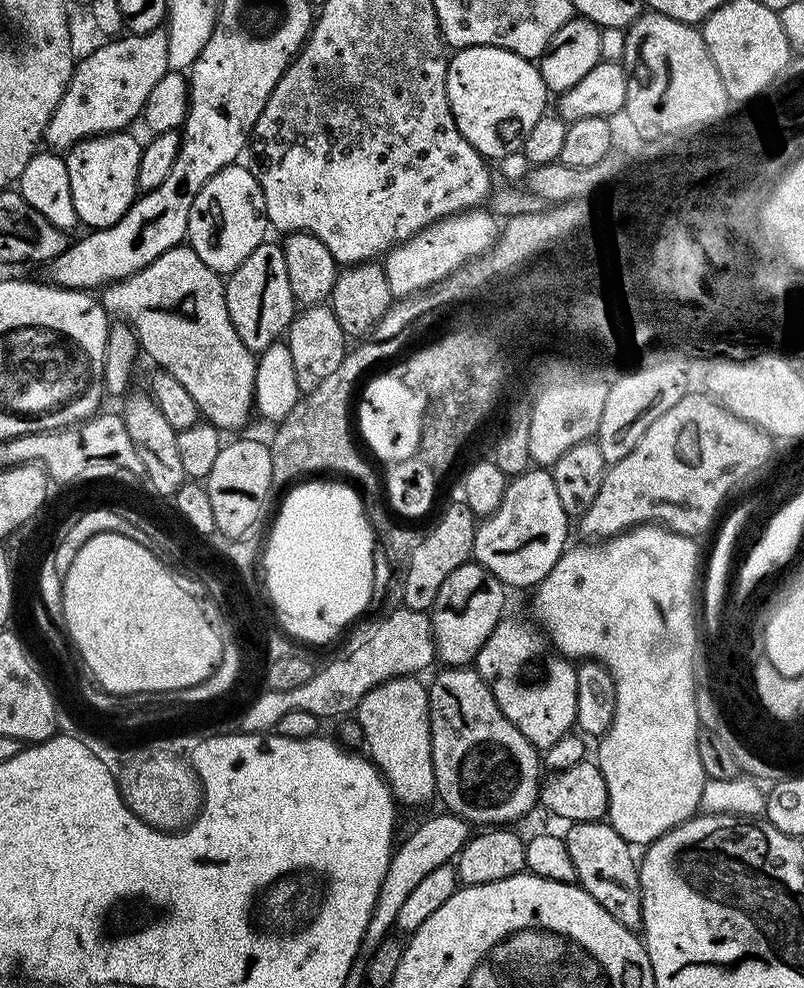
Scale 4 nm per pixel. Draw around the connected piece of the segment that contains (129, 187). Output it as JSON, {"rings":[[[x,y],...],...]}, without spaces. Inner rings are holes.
{"rings":[[[131,131],[107,132],[104,136],[88,136],[82,142],[78,142],[73,148],[67,149],[64,161],[66,170],[70,170],[70,195],[74,198],[74,210],[77,221],[85,224],[85,229],[95,230],[109,228],[118,222],[130,210],[130,206],[136,200],[138,189],[138,162],[142,151],[141,141],[136,141],[131,136]]]}

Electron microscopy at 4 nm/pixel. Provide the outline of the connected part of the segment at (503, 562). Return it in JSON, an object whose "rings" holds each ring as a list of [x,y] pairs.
{"rings":[[[540,466],[533,467],[520,476],[511,477],[498,510],[477,523],[472,560],[490,570],[490,574],[494,574],[494,578],[498,578],[509,589],[528,587],[531,589],[542,583],[546,574],[550,574],[550,570],[554,570],[558,558],[569,547],[568,524],[570,517],[566,514],[566,510],[562,510],[562,502],[558,498],[558,489],[554,487],[551,471]]]}

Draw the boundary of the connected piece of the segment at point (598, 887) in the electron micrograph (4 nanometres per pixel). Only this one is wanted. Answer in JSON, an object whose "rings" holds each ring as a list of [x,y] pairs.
{"rings":[[[603,819],[573,823],[569,828],[572,829],[566,832],[568,853],[574,862],[576,879],[580,887],[586,889],[606,911],[612,913],[623,924],[635,925],[640,919],[640,890],[638,887],[638,862],[632,856],[631,845],[621,838],[621,835],[612,828],[611,824]]]}

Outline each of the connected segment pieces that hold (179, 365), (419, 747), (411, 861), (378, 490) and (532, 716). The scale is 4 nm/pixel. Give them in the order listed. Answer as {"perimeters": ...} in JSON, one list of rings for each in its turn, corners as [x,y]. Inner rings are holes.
{"perimeters":[[[[183,244],[172,247],[143,270],[105,285],[100,301],[109,315],[120,316],[116,318],[125,320],[134,329],[141,351],[184,386],[203,419],[227,432],[242,427],[253,413],[257,359],[234,330],[226,308],[224,286],[223,277],[210,270],[191,245]]],[[[415,675],[394,677],[370,690],[354,711],[354,719],[361,726],[363,743],[368,744],[367,755],[382,769],[393,797],[404,804],[428,804],[436,796],[436,779],[432,765],[432,735],[428,721],[428,689]]],[[[443,814],[444,816],[432,816],[425,824],[420,824],[412,833],[408,840],[400,844],[400,849],[391,853],[388,861],[388,873],[380,887],[380,893],[376,899],[376,905],[372,911],[372,917],[368,922],[368,929],[364,934],[363,947],[373,950],[382,942],[384,936],[393,931],[392,923],[401,919],[400,907],[406,898],[410,898],[414,886],[430,874],[430,870],[438,870],[443,864],[455,861],[460,855],[464,845],[470,839],[470,825],[461,816]]],[[[402,332],[390,339],[380,341],[368,340],[354,350],[349,349],[342,360],[341,366],[334,370],[314,391],[305,393],[295,404],[294,409],[283,418],[277,428],[269,447],[272,456],[272,484],[275,489],[287,487],[296,479],[311,475],[322,474],[324,470],[346,474],[347,479],[354,481],[359,488],[364,501],[365,512],[373,527],[380,528],[382,544],[392,554],[402,554],[401,557],[411,555],[423,536],[421,529],[396,528],[390,519],[385,518],[388,510],[384,501],[384,490],[373,468],[358,452],[351,436],[352,420],[348,418],[348,408],[352,406],[350,396],[358,378],[376,362],[398,353],[408,338]]],[[[501,619],[490,638],[481,646],[476,655],[474,667],[490,686],[502,714],[522,730],[522,734],[537,750],[546,750],[558,742],[558,738],[569,735],[576,723],[575,702],[578,682],[576,668],[571,659],[565,658],[555,651],[546,639],[545,633],[535,623],[524,620]]]]}

